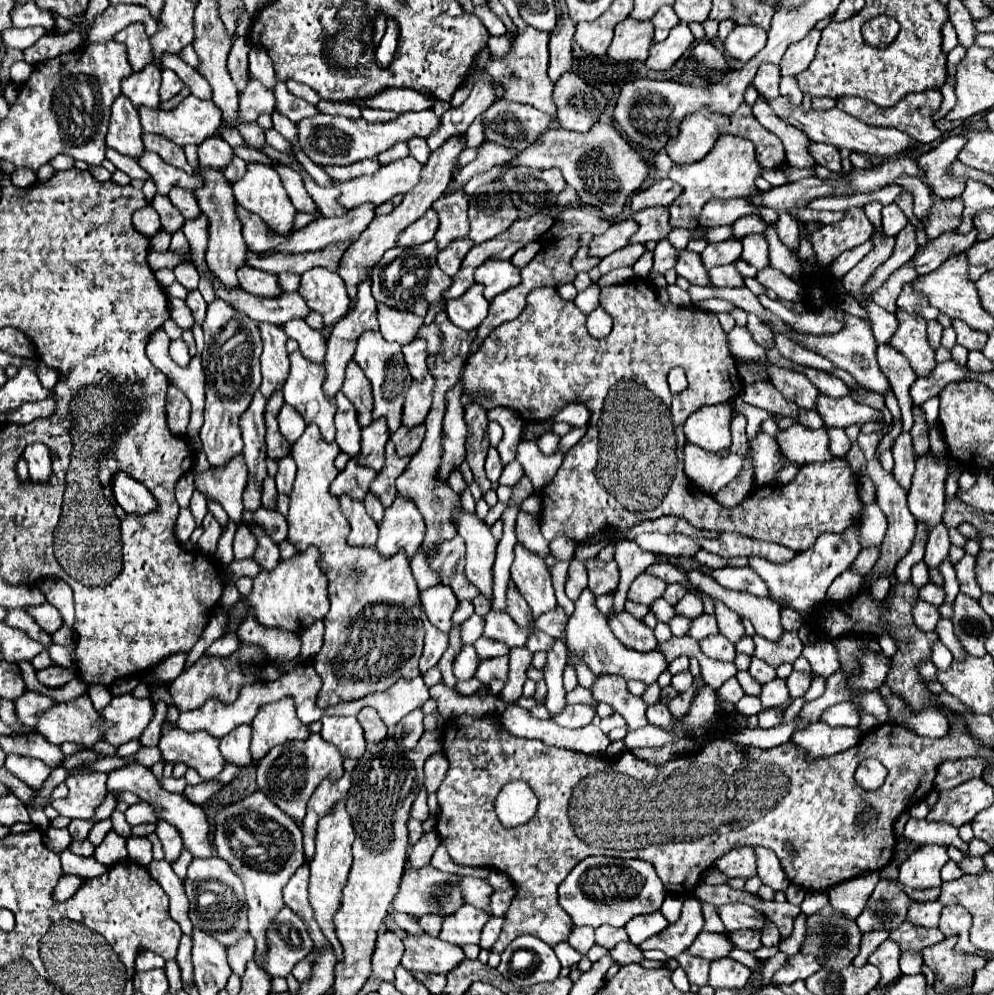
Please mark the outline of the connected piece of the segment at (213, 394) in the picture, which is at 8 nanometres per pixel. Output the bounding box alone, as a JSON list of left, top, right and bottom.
[200,299,262,467]

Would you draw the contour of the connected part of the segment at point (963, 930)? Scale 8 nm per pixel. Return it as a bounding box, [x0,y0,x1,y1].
[940,905,976,953]

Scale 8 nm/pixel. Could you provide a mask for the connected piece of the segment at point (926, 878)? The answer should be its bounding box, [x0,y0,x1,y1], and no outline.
[900,845,948,889]

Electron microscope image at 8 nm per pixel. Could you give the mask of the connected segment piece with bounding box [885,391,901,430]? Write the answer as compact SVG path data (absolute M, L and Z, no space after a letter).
M889 391L888 395L886 395L885 405L890 410L893 417L893 420L889 428L889 430L891 430L894 427L894 425L897 424L901 419L901 412L898 406L898 402L892 391Z

